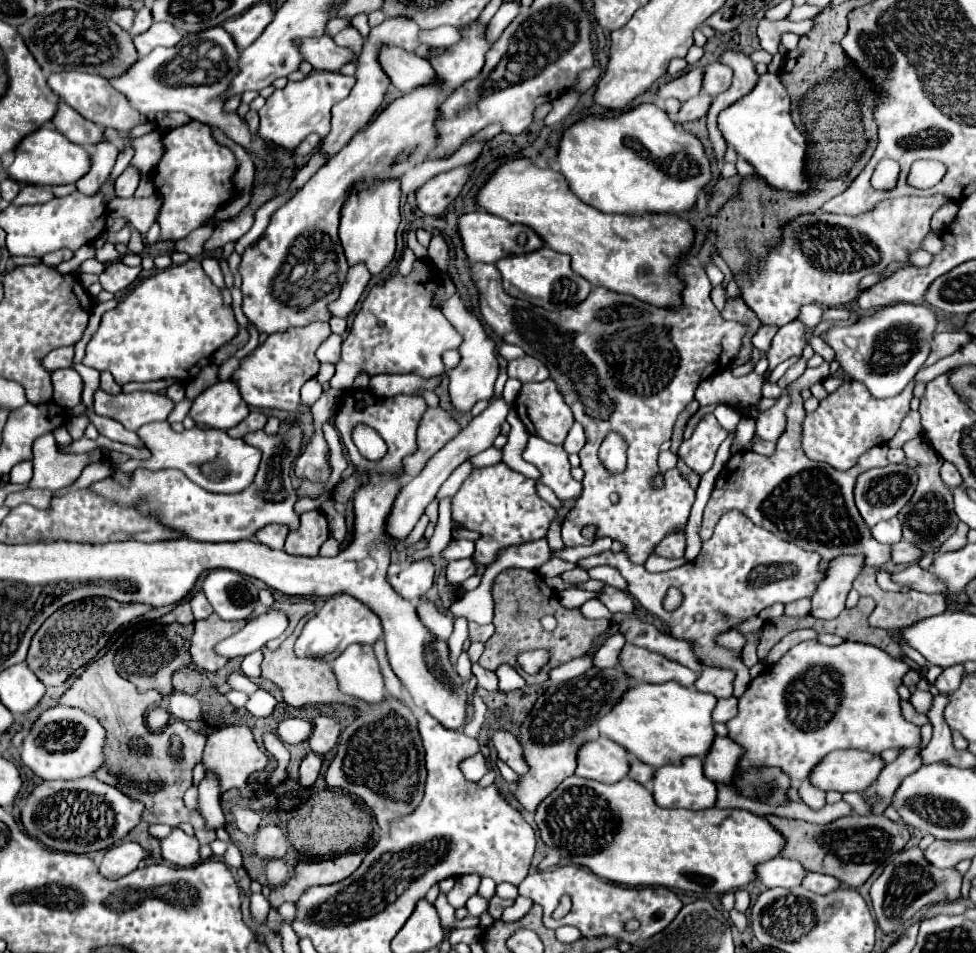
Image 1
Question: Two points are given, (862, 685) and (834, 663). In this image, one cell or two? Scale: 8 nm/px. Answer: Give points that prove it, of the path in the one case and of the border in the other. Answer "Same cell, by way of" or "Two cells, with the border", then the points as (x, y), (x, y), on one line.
Same cell, by way of (851, 670)

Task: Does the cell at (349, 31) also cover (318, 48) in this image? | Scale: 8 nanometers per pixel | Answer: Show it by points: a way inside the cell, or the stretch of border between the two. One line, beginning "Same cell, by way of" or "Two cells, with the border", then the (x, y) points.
Two cells, with the border (333, 39), (340, 47), (347, 47), (348, 49), (352, 49), (352, 51), (355, 53), (353, 62)

